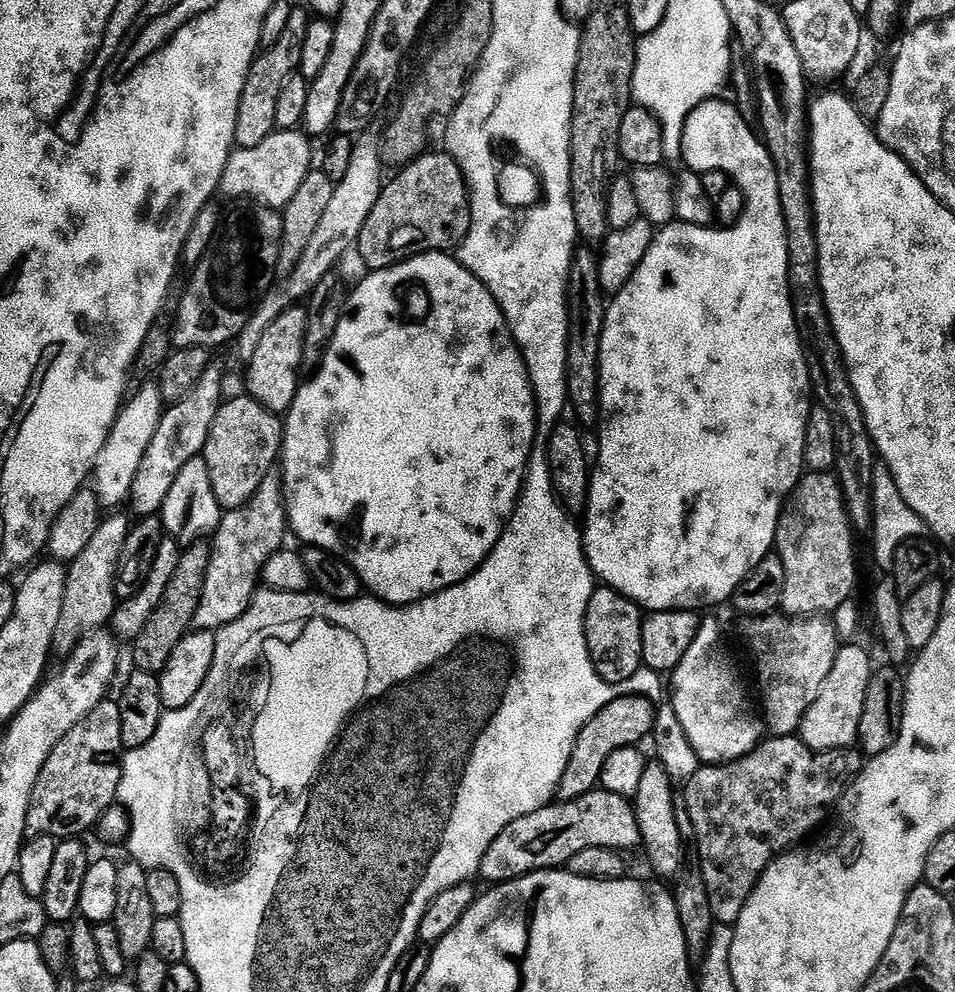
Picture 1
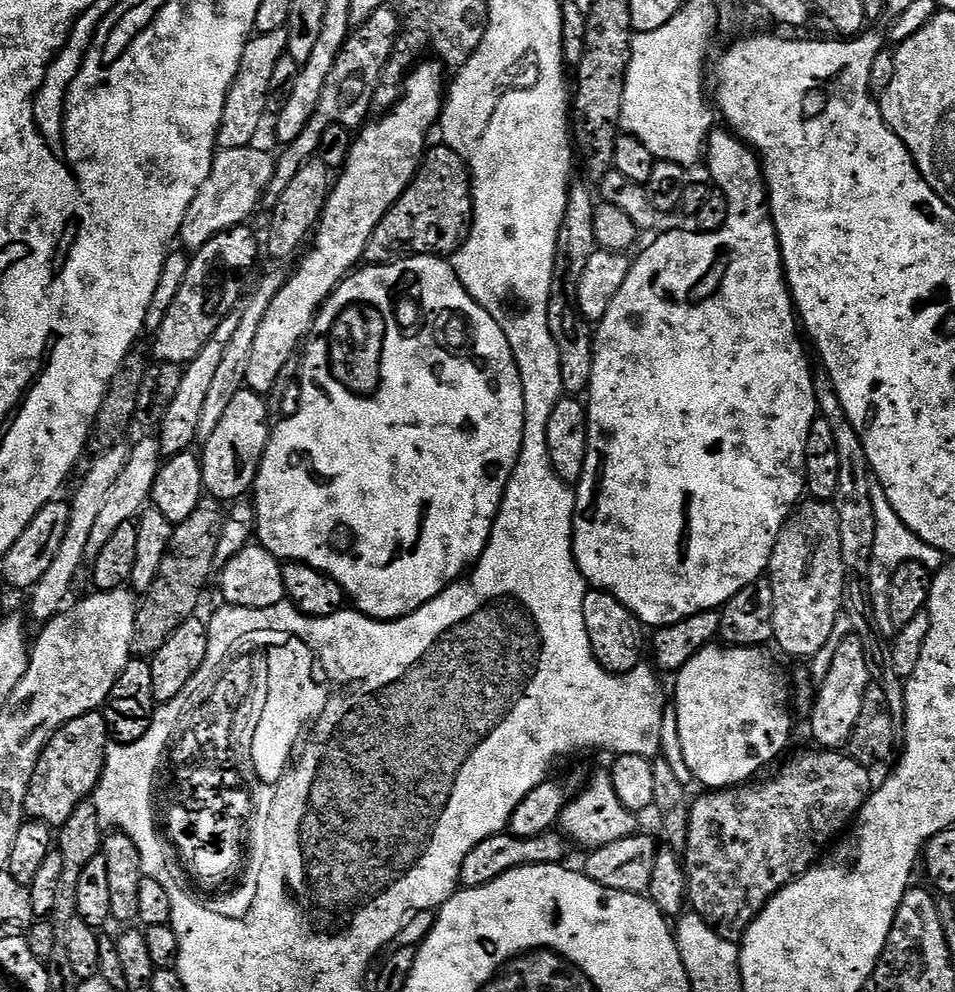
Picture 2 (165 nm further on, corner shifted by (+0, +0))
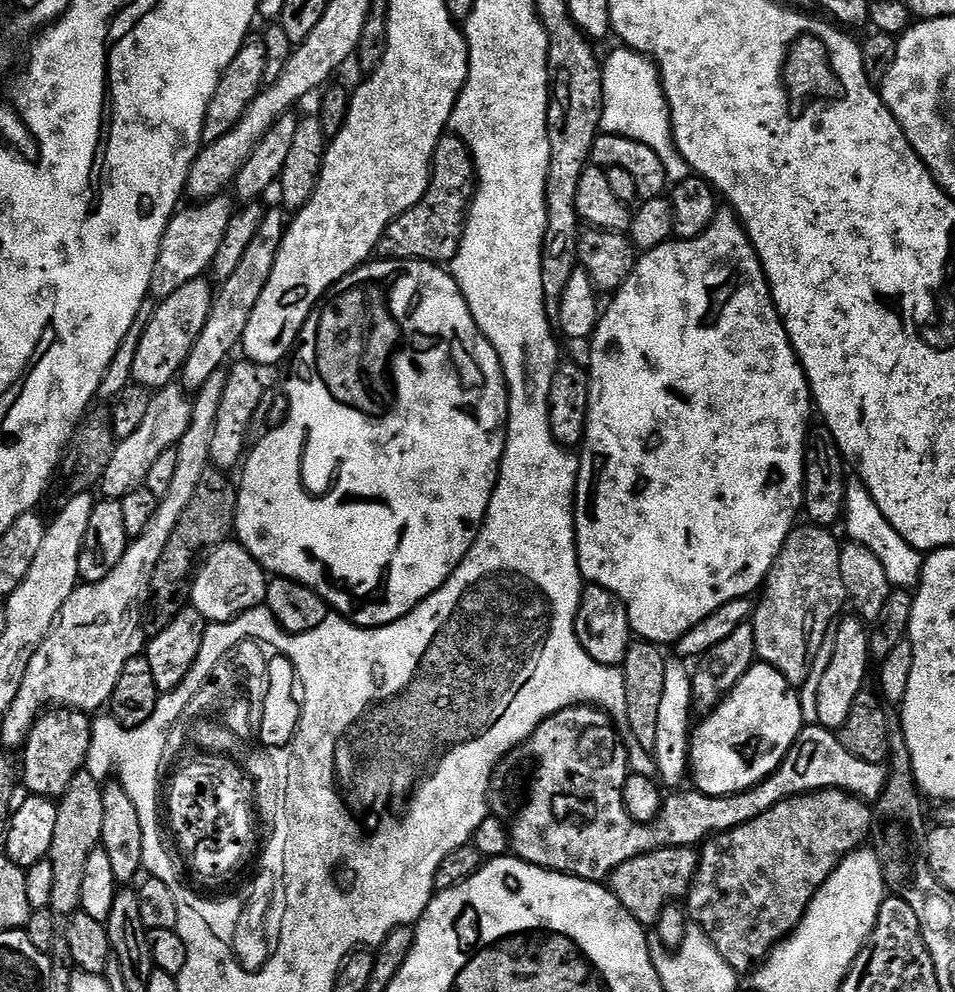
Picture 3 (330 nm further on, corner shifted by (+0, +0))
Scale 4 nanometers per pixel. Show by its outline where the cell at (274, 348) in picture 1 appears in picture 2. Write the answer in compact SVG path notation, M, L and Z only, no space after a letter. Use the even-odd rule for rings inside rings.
M417 63L416 67L408 74L404 94L400 101L394 107L387 109L386 114L381 115L384 116L381 120L374 121L375 119L373 119L371 122L365 123L353 139L348 160L344 167L339 169L338 175L331 185L331 192L320 215L320 221L314 229L316 241L313 242L312 249L305 254L304 261L297 266L296 273L285 279L282 290L278 290L278 294L274 294L274 302L270 302L270 310L266 310L266 318L262 318L262 326L258 326L258 334L254 338L254 350L250 353L250 367L246 369L247 387L251 388L253 392L267 394L271 390L282 366L289 361L291 356L297 355L298 349L305 343L308 333L312 330L312 323L316 320L316 314L320 311L324 301L331 296L340 281L364 260L364 251L378 222L382 222L382 218L390 210L390 206L394 206L394 202L398 202L398 198L415 178L426 151L424 135L431 128L433 131L437 127L440 114L444 111L446 99L445 69L439 63L431 63Z

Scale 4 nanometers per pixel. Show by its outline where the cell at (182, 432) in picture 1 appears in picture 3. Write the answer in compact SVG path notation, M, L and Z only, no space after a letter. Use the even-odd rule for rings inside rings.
M261 234L250 242L250 250L242 254L242 262L238 262L238 270L230 274L228 280L219 285L212 301L212 313L198 338L198 342L190 350L182 369L182 384L189 393L199 392L206 382L210 382L210 374L214 370L225 367L229 363L228 355L241 347L246 326L250 322L250 314L254 314L254 306L258 306L258 298L262 298L262 290L266 290L266 282L270 282L270 270L276 265L277 237Z

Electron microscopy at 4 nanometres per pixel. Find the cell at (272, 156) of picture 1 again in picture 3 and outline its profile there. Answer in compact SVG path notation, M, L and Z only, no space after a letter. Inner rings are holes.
M224 194L215 196L212 200L192 206L196 208L181 207L172 217L160 243L158 262L152 275L153 297L163 298L174 294L174 290L182 290L186 282L201 279L211 269L214 254L218 254L218 246L222 246L226 228L234 215L233 201L228 201L226 197Z

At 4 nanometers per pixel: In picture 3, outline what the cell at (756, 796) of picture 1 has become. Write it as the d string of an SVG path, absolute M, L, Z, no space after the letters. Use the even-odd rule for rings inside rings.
M824 788L821 792L791 796L734 830L708 837L699 849L700 869L686 897L691 923L707 934L714 942L714 950L730 962L736 973L755 973L769 959L768 955L775 953L776 945L787 940L800 925L808 903L831 872L852 852L865 847L872 835L872 814L869 801L837 788Z

